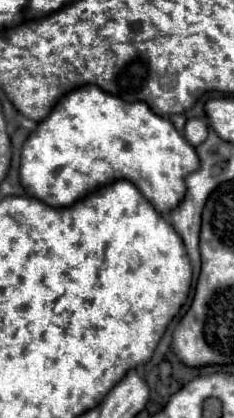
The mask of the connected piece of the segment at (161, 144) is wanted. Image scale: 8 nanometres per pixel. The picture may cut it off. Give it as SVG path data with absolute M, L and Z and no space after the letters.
M86 84L64 94L24 142L20 158L20 184L30 196L46 204L68 206L108 182L130 180L152 202L152 206L164 214L172 208L172 204L176 204L176 200L180 200L180 196L184 196L184 176L194 170L196 152L186 138L178 134L168 118L154 114L144 102L124 102L94 84Z

